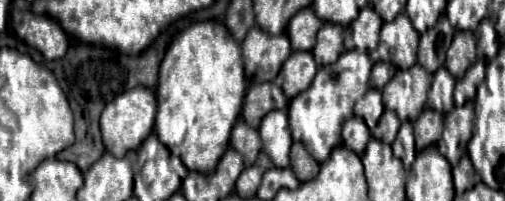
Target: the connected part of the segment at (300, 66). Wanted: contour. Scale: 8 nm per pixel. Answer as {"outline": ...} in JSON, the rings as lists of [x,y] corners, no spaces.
{"outline":[[[293,52],[285,60],[279,76],[275,78],[275,84],[283,90],[287,100],[293,100],[299,92],[305,92],[311,86],[315,72],[317,72],[317,64],[311,52]]]}

